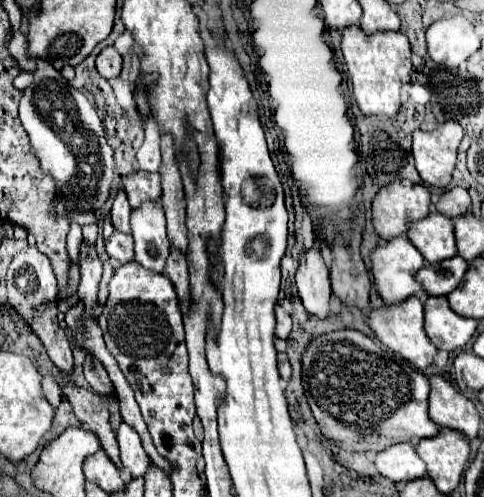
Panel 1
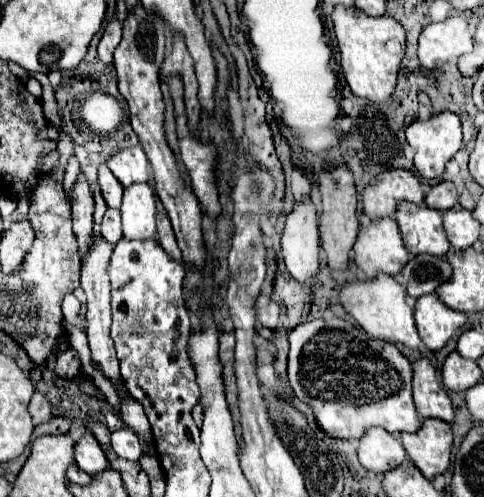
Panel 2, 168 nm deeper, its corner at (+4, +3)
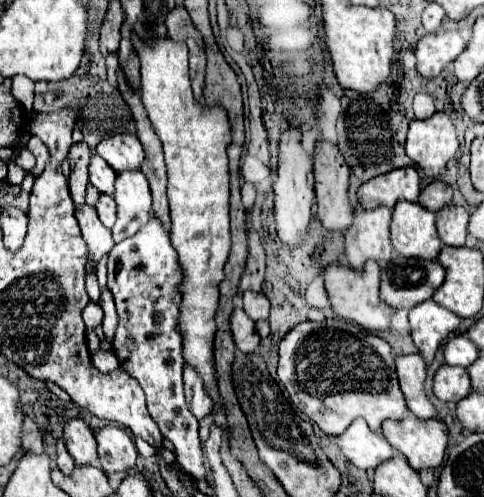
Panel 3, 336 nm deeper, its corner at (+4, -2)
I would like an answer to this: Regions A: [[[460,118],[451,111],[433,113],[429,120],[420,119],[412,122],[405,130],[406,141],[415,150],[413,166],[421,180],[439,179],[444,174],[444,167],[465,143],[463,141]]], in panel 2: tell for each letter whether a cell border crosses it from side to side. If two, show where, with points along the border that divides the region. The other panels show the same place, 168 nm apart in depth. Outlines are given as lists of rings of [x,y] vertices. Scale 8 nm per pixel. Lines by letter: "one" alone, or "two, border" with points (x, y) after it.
A: one

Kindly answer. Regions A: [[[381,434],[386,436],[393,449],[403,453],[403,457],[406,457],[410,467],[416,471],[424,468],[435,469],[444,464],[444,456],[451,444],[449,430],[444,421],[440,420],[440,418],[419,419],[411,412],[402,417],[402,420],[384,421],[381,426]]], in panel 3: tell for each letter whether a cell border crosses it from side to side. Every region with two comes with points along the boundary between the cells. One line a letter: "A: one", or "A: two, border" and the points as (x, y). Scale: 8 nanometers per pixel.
A: one

